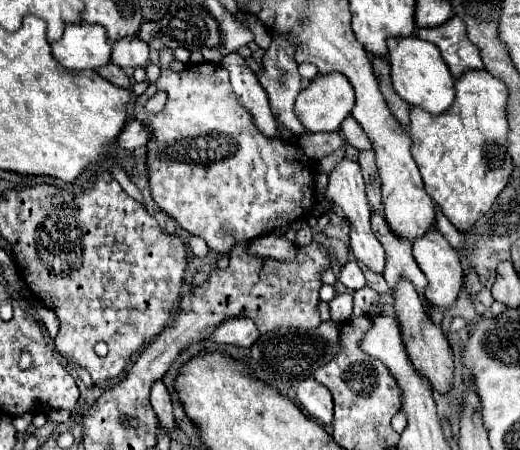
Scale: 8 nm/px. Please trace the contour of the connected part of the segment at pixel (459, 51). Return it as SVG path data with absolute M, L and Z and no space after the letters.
M453 16L449 22L435 28L419 28L417 36L435 44L443 60L447 62L451 74L459 78L467 70L485 70L479 48L467 38L465 22L459 16Z

